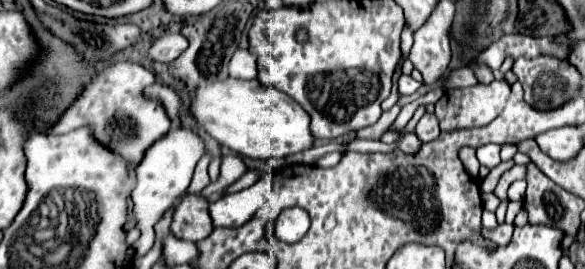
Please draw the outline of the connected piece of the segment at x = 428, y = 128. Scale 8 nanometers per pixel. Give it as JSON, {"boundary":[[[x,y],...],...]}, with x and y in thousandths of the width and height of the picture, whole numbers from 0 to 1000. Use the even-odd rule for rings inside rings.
{"boundary":[[[725,420],[718,457],[711,465],[711,502],[721,532],[732,532],[738,517],[745,517],[752,502],[752,480],[749,480],[749,442],[742,435],[742,420]]]}

